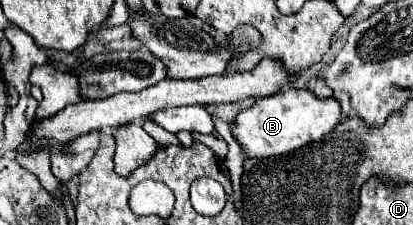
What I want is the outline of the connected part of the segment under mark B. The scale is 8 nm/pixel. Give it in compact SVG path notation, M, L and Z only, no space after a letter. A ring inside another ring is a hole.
M284 88L272 96L258 98L248 110L234 118L232 136L242 148L244 158L270 158L298 150L308 142L320 140L340 124L340 104L336 98L320 100L310 90Z

